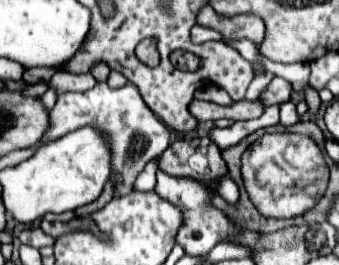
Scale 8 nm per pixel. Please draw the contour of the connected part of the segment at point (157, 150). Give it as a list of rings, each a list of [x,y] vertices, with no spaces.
[[[97,83],[85,93],[61,93],[51,109],[51,131],[47,131],[47,139],[43,139],[43,143],[85,125],[99,125],[107,131],[107,135],[111,135],[111,151],[115,151],[115,171],[111,173],[111,179],[117,183],[117,197],[131,193],[135,175],[139,175],[139,171],[143,171],[153,157],[161,155],[169,147],[167,127],[155,117],[155,113],[151,113],[137,87],[131,83],[119,89],[111,89],[107,83]]]

